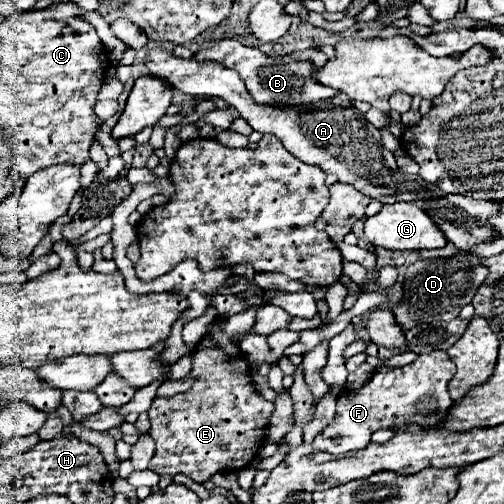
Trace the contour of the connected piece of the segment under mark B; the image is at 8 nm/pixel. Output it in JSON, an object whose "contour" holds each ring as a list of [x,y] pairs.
{"contour":[[[224,38],[224,40],[218,40],[218,44],[214,44],[212,48],[194,52],[192,58],[194,60],[212,60],[226,68],[234,68],[258,104],[268,104],[268,106],[276,106],[276,108],[296,108],[296,106],[310,106],[314,102],[336,96],[334,88],[328,88],[314,80],[314,74],[312,74],[314,64],[310,60],[298,60],[292,54],[266,56],[258,48],[250,48],[238,40]]]}

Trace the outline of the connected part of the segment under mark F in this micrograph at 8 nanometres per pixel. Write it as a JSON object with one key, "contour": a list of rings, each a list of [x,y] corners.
{"contour":[[[446,352],[420,354],[412,364],[400,368],[380,366],[366,386],[344,392],[338,398],[336,418],[314,438],[312,446],[332,456],[340,456],[350,450],[364,448],[370,442],[372,432],[380,428],[392,428],[404,422],[416,422],[424,428],[436,426],[454,404],[446,388],[452,372],[456,372],[456,366]]]}

